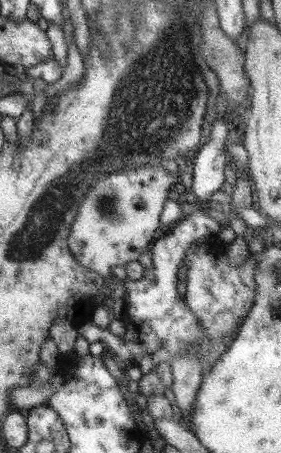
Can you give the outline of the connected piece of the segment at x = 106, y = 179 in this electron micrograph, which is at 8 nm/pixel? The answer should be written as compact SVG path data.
M160 165L146 166L103 176L91 186L80 205L68 244L76 260L87 269L107 277L114 266L125 266L150 248L160 228L160 212L166 202L166 188L180 184L178 174L170 174Z

